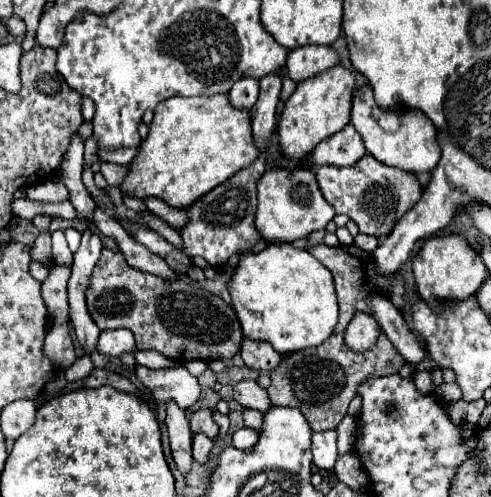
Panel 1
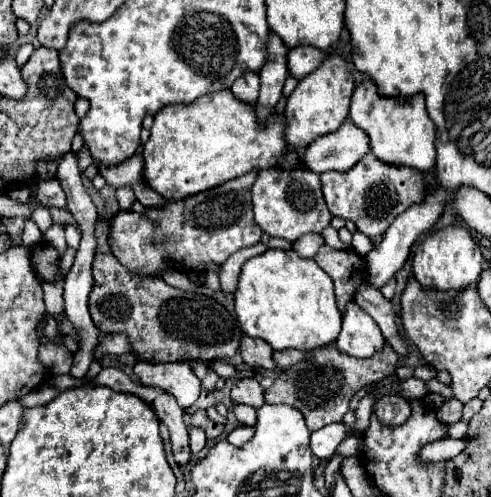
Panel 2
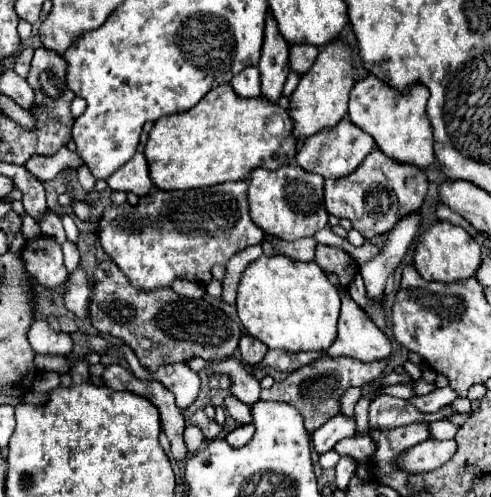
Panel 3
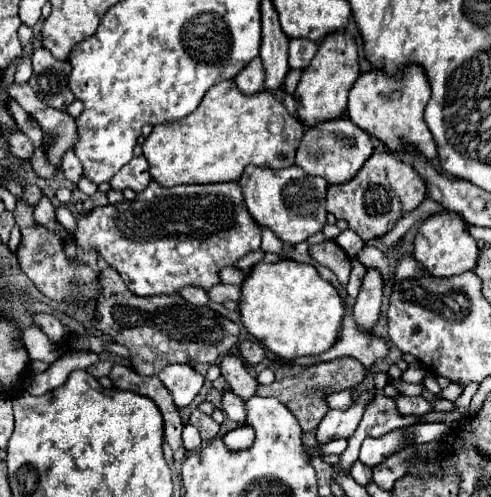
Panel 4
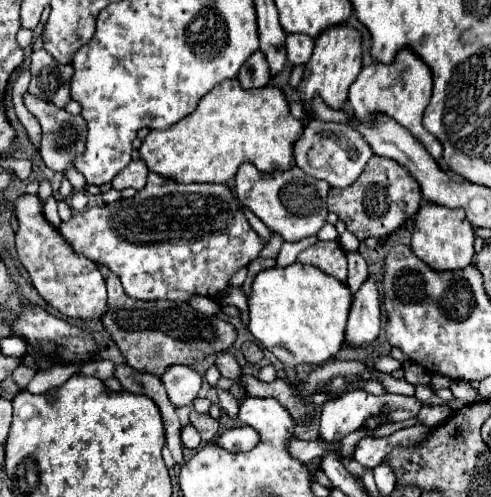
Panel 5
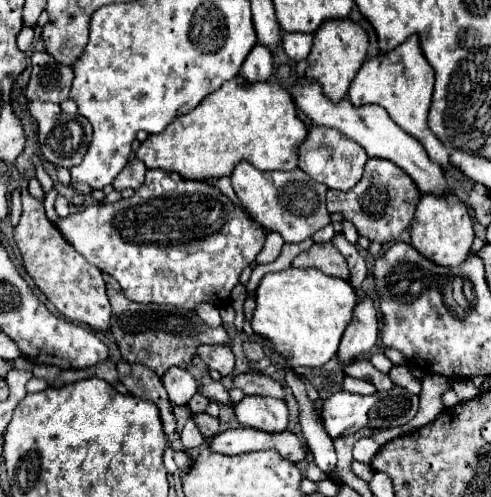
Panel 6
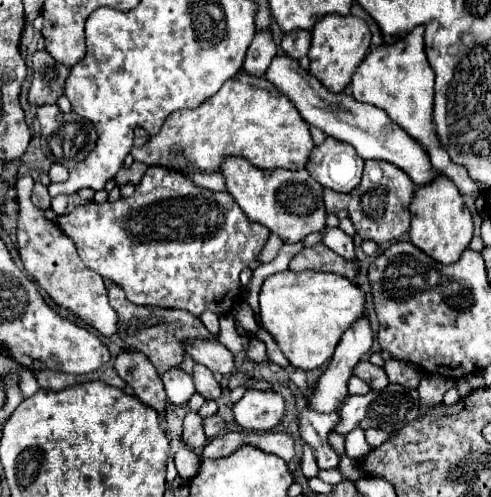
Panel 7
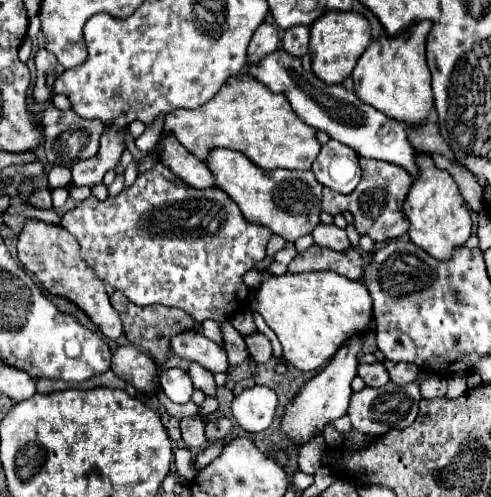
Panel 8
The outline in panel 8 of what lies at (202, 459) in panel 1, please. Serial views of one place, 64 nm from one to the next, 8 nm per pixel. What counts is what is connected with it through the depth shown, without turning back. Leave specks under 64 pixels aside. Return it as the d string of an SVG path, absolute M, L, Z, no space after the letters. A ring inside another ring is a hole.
M198 414L196 416L188 416L188 418L182 418L180 430L182 430L182 440L184 440L186 448L200 450L200 448L206 446L204 422L202 422L202 418Z

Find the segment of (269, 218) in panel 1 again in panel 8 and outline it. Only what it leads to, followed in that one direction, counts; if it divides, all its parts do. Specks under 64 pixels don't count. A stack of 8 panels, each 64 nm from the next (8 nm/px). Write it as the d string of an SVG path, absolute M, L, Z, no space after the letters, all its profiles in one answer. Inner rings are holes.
M212 150L208 158L208 168L216 176L216 186L228 192L232 200L240 206L244 218L252 224L264 224L274 234L282 236L286 242L296 242L304 234L320 224L322 212L322 184L314 178L314 172L306 170L262 170L252 164L244 154L234 150Z

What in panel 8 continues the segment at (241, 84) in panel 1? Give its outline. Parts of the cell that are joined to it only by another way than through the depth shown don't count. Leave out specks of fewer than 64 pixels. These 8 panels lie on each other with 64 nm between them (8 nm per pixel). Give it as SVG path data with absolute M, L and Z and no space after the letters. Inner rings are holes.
M260 24L248 46L248 64L258 64L264 56L278 48L278 34L272 24Z

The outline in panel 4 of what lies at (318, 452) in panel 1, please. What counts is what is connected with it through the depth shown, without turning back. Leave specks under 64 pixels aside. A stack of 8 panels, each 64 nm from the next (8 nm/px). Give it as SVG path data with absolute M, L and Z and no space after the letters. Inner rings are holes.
M362 392L356 396L354 404L342 412L342 410L330 410L324 420L320 422L320 426L316 428L316 440L318 444L328 444L336 438L350 438L354 434L354 430L358 428L362 414L366 410L366 406L370 404L372 396L368 392Z

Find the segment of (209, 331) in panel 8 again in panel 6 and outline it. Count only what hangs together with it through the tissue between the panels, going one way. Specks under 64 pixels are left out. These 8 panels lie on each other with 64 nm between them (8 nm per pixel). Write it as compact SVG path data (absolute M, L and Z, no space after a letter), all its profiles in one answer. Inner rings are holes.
M198 304L198 306L196 306L196 314L198 314L208 326L220 326L220 324L222 324L218 308L212 306L212 304Z

